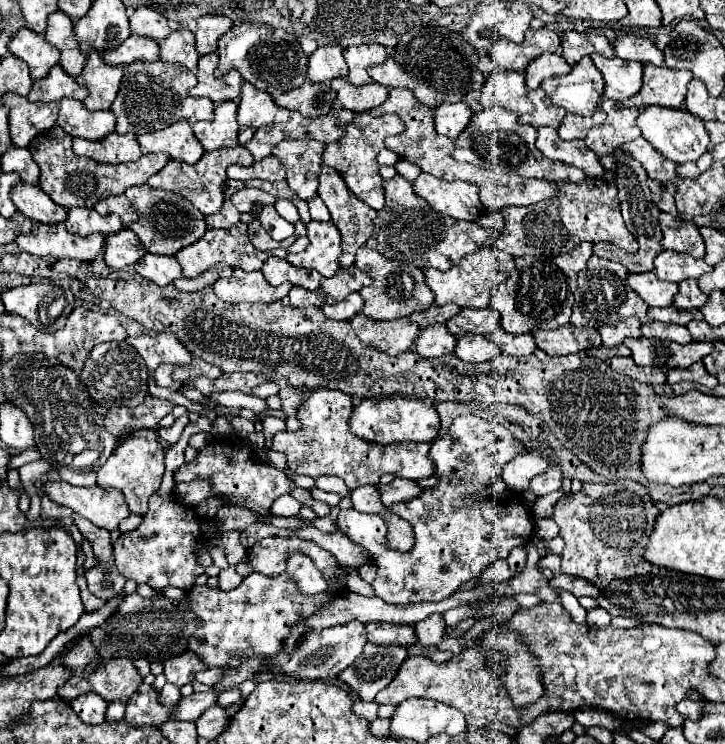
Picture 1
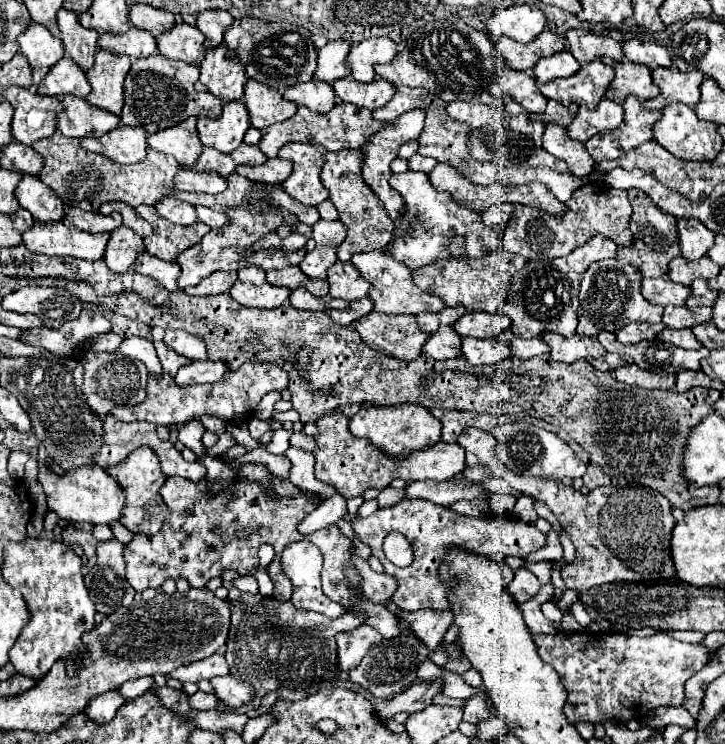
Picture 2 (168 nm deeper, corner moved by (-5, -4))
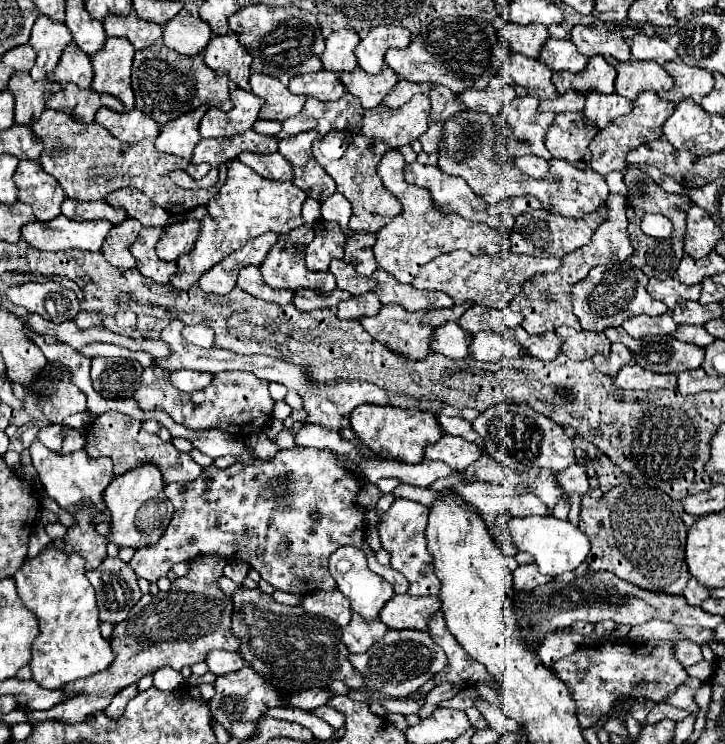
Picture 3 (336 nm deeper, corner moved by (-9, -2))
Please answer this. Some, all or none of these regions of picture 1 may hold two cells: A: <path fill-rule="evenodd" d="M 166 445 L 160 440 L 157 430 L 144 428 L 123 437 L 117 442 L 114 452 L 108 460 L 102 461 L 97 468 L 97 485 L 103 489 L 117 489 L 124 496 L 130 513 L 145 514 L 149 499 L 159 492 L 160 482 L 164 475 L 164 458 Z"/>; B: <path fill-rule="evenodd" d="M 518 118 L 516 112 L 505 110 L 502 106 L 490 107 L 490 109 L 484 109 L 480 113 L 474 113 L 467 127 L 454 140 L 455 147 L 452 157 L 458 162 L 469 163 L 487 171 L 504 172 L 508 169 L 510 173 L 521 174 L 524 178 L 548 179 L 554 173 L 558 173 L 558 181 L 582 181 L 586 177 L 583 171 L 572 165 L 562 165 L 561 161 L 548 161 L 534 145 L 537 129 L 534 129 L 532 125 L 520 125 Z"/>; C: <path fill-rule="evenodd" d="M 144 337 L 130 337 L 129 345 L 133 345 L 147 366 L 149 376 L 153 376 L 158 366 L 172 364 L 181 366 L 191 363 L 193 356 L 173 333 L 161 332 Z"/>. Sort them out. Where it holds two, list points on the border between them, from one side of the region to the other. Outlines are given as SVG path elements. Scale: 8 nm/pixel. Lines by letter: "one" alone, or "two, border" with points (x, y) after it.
A: one
B: one
C: one

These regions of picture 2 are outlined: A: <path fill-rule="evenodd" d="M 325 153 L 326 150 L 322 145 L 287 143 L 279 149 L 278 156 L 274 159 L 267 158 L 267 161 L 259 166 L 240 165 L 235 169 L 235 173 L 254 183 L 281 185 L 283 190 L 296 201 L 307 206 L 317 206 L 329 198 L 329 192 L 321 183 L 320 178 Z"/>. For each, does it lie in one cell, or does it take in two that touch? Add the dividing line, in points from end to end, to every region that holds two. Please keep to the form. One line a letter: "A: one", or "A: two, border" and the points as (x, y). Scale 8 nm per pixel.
A: two, border (277, 156), (287, 159), (292, 165), (290, 173), (281, 185)

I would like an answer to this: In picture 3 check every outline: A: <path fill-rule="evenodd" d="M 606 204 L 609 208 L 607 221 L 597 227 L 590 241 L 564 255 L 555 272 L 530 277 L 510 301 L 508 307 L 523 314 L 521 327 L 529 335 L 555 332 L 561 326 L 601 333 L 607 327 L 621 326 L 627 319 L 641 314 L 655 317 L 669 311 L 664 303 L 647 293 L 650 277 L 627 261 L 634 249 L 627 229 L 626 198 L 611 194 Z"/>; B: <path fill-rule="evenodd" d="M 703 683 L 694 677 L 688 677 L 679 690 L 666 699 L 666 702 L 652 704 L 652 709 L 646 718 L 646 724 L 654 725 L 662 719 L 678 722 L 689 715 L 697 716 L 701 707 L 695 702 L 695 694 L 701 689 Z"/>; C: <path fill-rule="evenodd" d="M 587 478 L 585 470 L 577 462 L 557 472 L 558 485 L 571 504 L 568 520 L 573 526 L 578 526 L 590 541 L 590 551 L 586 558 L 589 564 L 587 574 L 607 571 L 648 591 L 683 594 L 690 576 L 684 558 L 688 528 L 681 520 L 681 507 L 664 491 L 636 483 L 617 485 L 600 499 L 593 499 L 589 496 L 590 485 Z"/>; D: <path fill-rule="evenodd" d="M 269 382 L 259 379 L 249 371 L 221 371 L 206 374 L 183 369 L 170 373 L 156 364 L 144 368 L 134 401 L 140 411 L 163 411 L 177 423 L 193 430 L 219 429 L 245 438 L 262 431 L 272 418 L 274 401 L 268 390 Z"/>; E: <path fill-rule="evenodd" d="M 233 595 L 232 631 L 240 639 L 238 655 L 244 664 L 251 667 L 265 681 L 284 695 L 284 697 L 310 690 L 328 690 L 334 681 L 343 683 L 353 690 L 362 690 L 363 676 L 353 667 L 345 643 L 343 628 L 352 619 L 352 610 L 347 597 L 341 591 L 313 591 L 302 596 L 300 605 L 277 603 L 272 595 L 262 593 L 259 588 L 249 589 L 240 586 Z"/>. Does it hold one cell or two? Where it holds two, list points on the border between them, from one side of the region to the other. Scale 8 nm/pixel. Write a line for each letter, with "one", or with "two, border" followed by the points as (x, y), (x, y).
A: two, border (626, 260), (596, 264), (570, 290), (572, 313), (582, 329)
B: two, border (665, 702), (683, 708), (690, 714)
C: two, border (588, 494), (585, 493), (579, 498), (578, 525)
D: two, border (170, 373), (170, 382), (179, 389), (186, 391), (208, 386), (214, 374)
E: two, border (301, 604), (308, 612), (330, 618), (342, 628)

